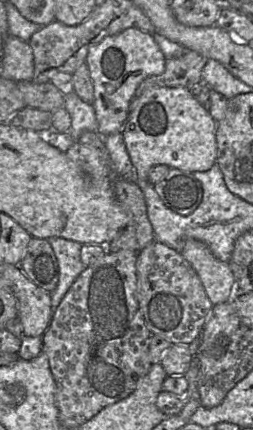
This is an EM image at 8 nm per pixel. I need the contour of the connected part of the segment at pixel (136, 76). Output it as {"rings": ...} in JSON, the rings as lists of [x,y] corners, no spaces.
{"rings":[[[129,28],[120,34],[106,37],[100,44],[90,48],[86,64],[94,85],[93,106],[101,136],[123,133],[139,86],[147,78],[163,74],[166,62],[167,59],[153,35],[137,28]]]}

